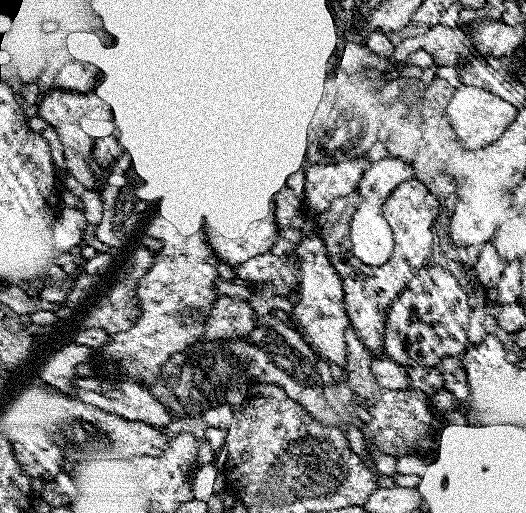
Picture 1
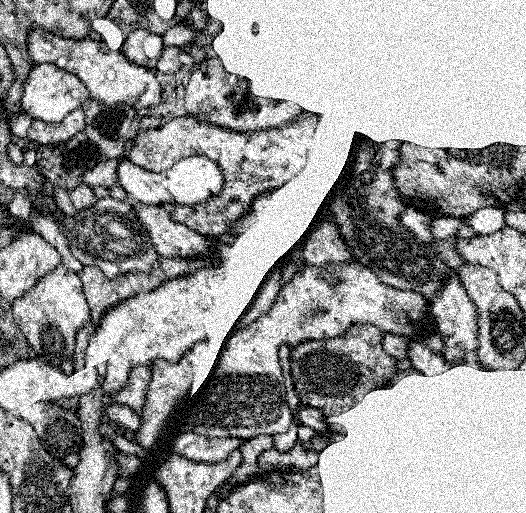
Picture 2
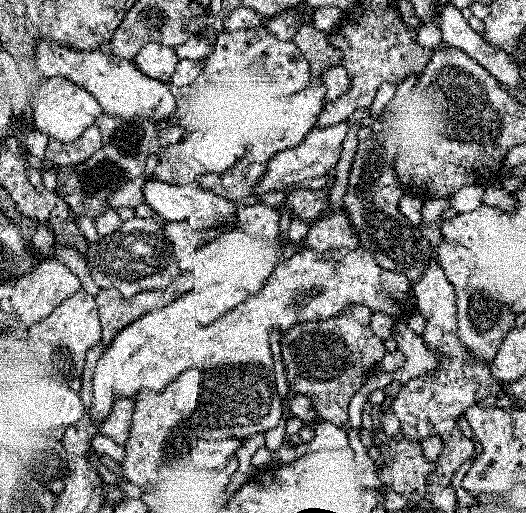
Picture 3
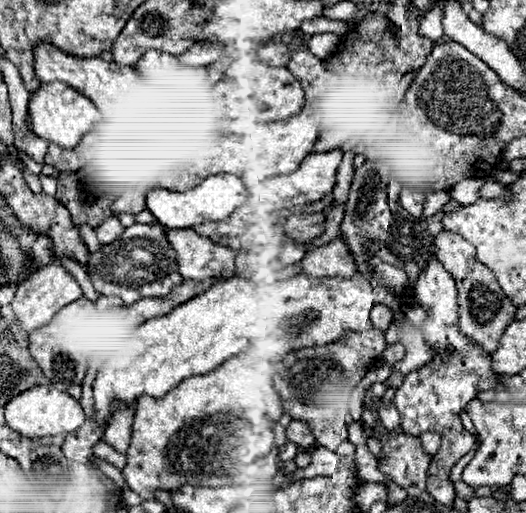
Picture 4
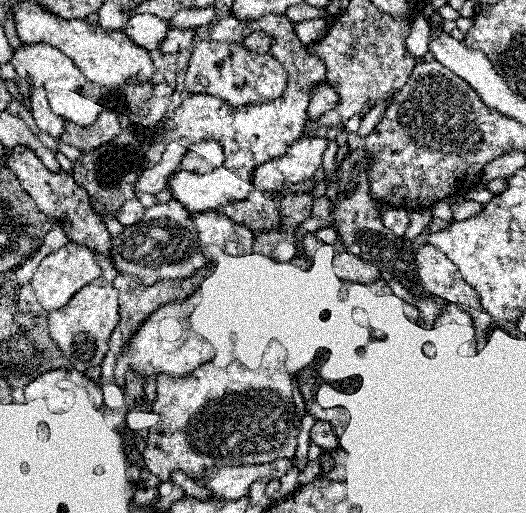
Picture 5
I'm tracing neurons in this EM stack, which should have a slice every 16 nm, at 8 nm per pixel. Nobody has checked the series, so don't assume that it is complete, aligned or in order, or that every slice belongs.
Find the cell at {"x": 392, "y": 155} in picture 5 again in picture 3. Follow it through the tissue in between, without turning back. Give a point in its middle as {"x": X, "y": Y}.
{"x": 459, "y": 123}

